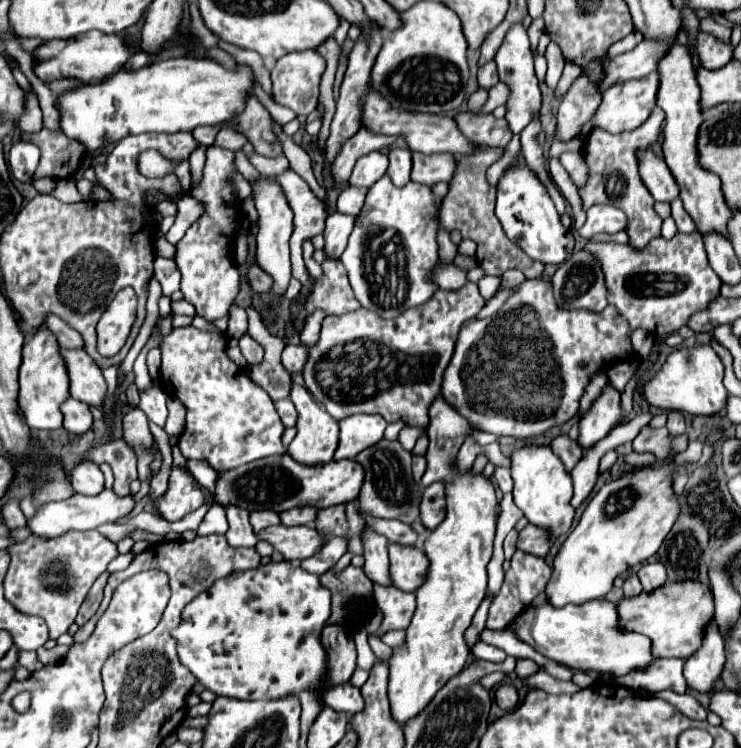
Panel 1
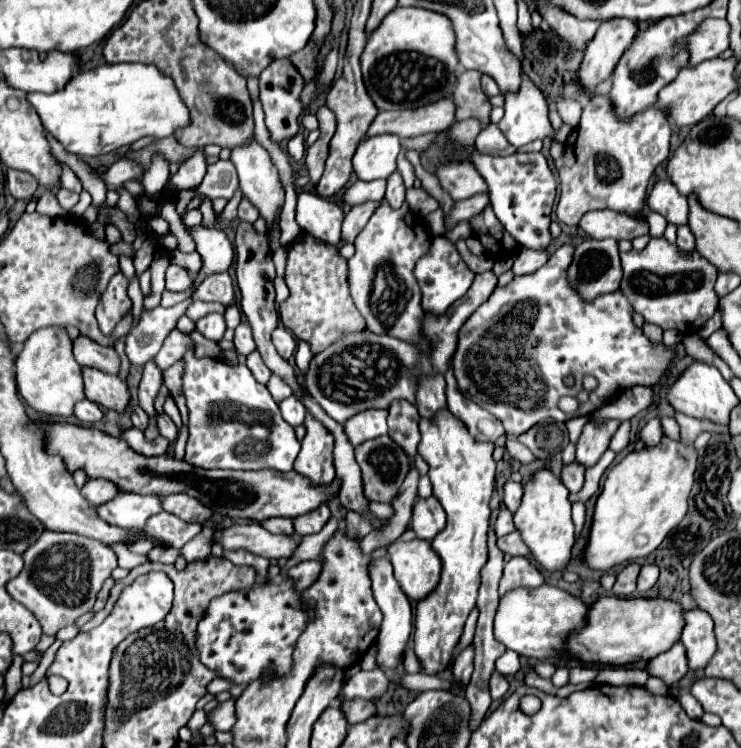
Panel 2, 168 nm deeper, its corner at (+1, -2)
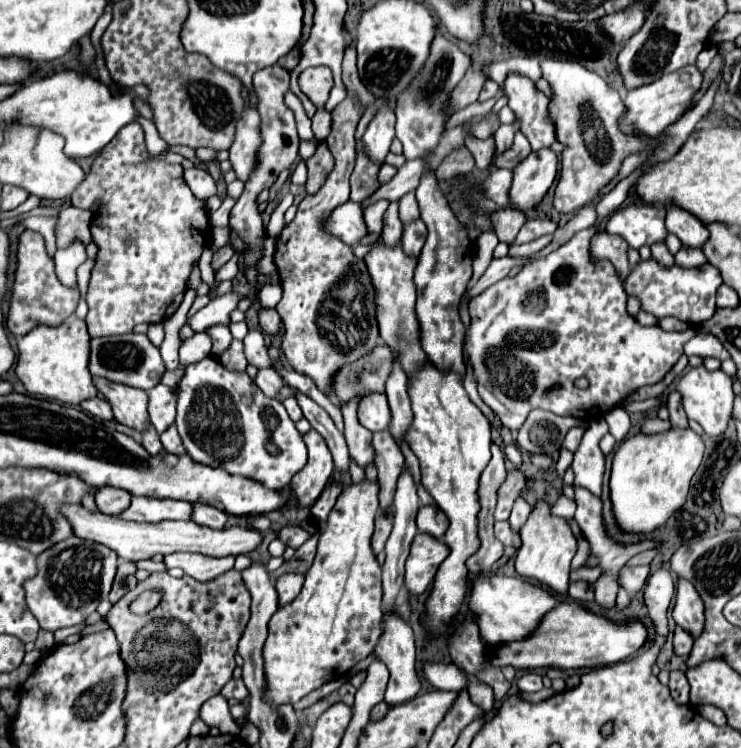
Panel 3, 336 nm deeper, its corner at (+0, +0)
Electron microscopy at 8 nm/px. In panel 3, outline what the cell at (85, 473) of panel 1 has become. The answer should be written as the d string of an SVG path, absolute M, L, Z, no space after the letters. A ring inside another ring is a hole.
M104 486L96 492L96 506L102 514L120 516L130 506L130 498L132 494L128 494L128 490Z

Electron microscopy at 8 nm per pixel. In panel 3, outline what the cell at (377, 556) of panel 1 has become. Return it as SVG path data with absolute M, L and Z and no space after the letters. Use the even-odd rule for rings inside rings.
M398 614L388 616L388 622L384 622L384 632L382 632L378 646L372 652L372 656L368 656L368 658L356 664L347 676L350 678L359 671L366 670L372 658L380 658L390 670L390 682L388 682L388 690L386 690L386 696L384 696L384 702L388 706L398 706L398 704L404 704L404 702L410 702L412 698L416 698L416 694L420 692L420 678L416 674L414 636L412 636L412 628L404 620L400 620Z

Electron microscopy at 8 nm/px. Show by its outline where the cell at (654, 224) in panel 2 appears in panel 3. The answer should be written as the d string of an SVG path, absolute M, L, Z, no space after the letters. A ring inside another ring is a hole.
M658 242L652 246L652 258L664 266L672 266L674 264L674 256L668 252L668 248L664 246L664 242Z

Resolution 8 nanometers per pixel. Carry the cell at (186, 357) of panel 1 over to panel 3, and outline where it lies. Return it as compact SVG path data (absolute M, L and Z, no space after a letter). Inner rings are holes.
M208 356L186 368L186 376L178 386L176 428L192 460L212 468L222 468L228 474L252 478L268 490L286 488L292 476L306 466L306 444L302 440L302 434L286 414L282 402L264 396L246 372L232 372L224 368L214 356Z

